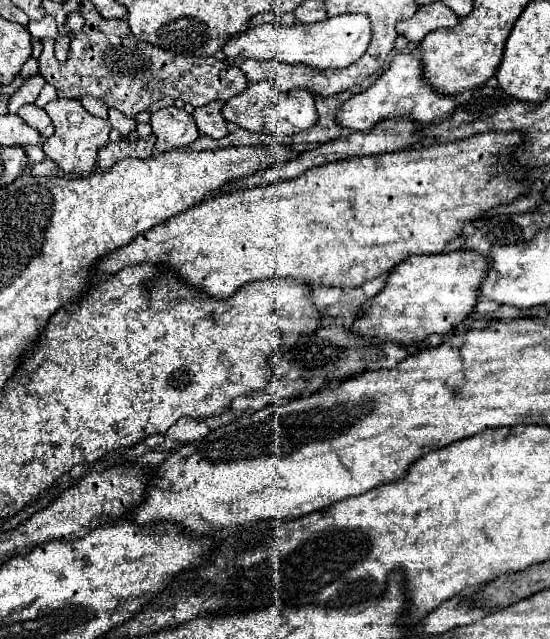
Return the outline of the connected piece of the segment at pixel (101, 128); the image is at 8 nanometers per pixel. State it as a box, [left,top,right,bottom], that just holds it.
[42,99,112,175]

